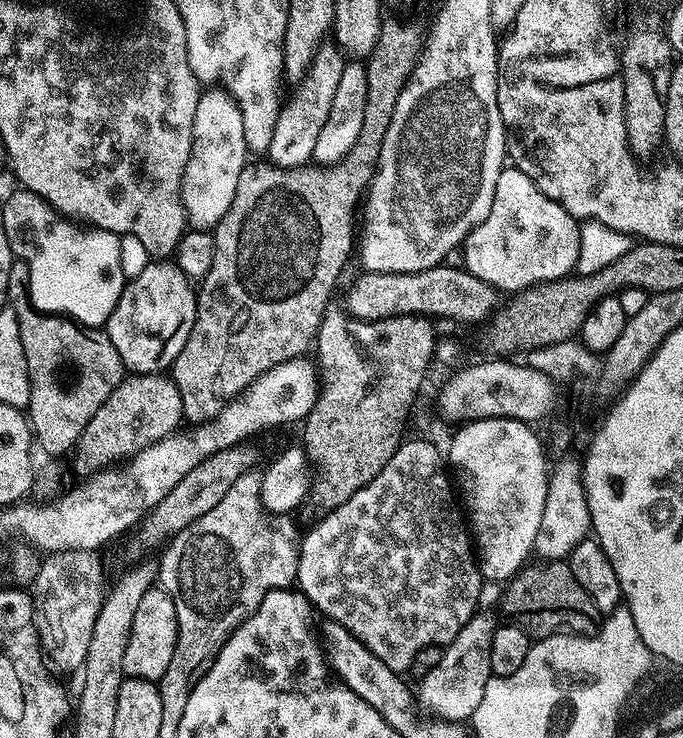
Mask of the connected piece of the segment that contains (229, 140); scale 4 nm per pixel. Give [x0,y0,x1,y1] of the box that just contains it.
[182,90,249,229]

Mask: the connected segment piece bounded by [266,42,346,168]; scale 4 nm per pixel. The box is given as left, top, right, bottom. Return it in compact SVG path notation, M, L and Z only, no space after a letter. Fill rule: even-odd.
M335 43L321 44L310 62L308 73L295 85L296 93L289 100L287 97L278 114L274 138L270 138L270 146L266 153L271 163L279 168L300 168L312 160L318 134L322 134L322 126L326 122L326 117L330 115L330 106L334 102L334 93L338 90L345 63L345 57Z

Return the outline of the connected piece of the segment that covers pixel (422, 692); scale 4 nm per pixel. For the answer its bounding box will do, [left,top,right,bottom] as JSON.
[414,610,498,721]

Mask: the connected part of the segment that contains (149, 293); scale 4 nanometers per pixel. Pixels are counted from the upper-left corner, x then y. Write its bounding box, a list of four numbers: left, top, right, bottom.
[106,262,196,374]

